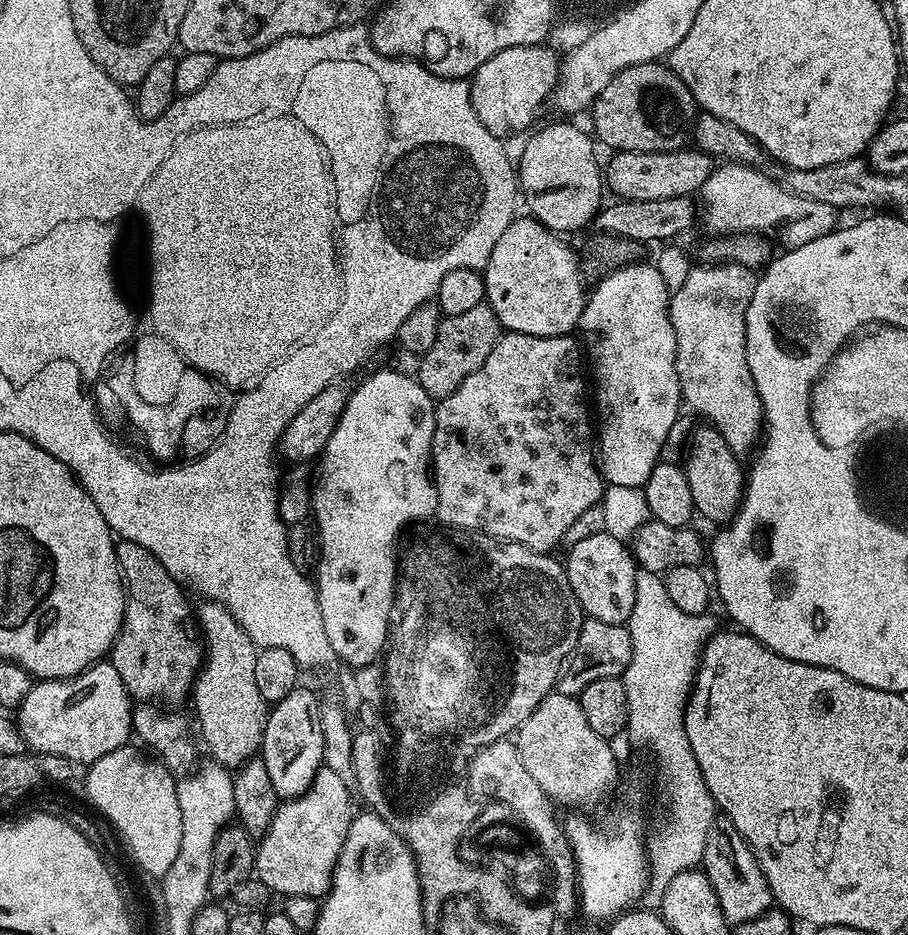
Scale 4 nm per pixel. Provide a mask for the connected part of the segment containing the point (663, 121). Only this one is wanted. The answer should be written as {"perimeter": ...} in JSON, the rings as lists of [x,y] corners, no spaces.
{"perimeter":[[[657,62],[630,66],[622,70],[610,82],[595,100],[590,108],[592,120],[596,123],[594,136],[608,147],[608,150],[618,152],[678,152],[689,143],[690,129],[694,124],[694,101],[690,90],[674,74],[667,63]]]}

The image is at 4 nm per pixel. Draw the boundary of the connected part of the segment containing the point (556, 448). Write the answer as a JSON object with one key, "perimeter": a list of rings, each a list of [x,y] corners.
{"perimeter":[[[505,331],[500,341],[490,350],[490,358],[454,390],[446,399],[436,404],[436,425],[432,435],[432,459],[430,471],[436,485],[435,514],[442,524],[451,528],[468,528],[471,532],[487,532],[500,540],[513,540],[536,552],[551,553],[552,547],[591,510],[604,499],[604,477],[600,475],[597,457],[594,455],[594,424],[588,421],[590,404],[584,401],[584,372],[580,369],[582,344],[575,335],[535,336]]]}

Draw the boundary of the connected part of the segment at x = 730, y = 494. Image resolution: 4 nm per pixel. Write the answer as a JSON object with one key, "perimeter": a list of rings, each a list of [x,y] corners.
{"perimeter":[[[697,427],[691,433],[682,467],[686,482],[690,486],[693,509],[699,515],[701,512],[706,519],[713,520],[716,526],[720,526],[736,515],[740,501],[744,499],[746,472],[743,467],[740,469],[741,461],[730,450],[730,446],[726,446],[726,438],[722,438],[722,434],[718,434],[716,428],[703,427]]]}

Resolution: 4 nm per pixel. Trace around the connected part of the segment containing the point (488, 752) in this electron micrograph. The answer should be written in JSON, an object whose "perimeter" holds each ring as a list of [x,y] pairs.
{"perimeter":[[[509,739],[491,743],[479,749],[468,764],[466,787],[473,797],[486,796],[508,806],[532,834],[540,852],[539,855],[550,867],[550,903],[557,917],[564,918],[578,908],[578,885],[576,883],[576,859],[569,838],[564,832],[563,823],[554,814],[555,803],[542,786],[531,777],[513,741]]]}

